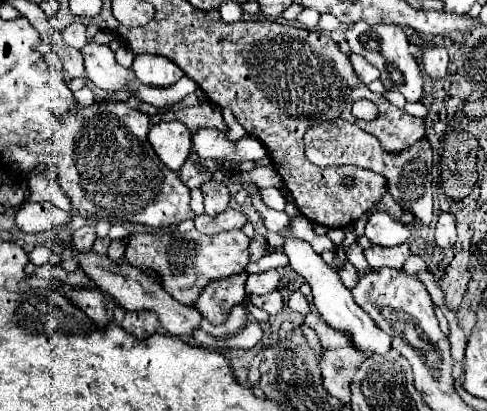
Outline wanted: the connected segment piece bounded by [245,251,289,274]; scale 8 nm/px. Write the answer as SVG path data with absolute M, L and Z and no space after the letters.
M281 251L266 254L257 262L250 262L245 268L247 274L257 274L269 269L277 269L289 265L288 258Z

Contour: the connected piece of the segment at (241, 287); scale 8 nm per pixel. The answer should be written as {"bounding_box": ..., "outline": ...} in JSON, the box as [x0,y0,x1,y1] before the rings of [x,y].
{"bounding_box":[195,274,247,326],"outline":[[[237,274],[209,284],[205,292],[201,292],[195,308],[211,324],[215,326],[221,324],[223,316],[229,316],[231,308],[239,304],[239,300],[245,300],[245,280],[247,280],[247,274]]]}

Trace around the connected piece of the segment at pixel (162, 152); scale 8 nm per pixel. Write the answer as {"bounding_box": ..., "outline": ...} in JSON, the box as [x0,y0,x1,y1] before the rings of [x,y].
{"bounding_box":[147,120,191,172],"outline":[[[179,120],[155,124],[147,140],[151,142],[161,162],[169,166],[169,170],[173,172],[177,172],[183,166],[183,162],[191,152],[191,130]]]}

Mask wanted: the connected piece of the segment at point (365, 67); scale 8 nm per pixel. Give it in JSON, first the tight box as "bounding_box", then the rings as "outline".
{"bounding_box":[349,54,379,84],"outline":[[[351,54],[349,58],[351,58],[353,68],[359,72],[359,78],[361,78],[365,84],[369,84],[369,82],[373,82],[373,80],[379,78],[379,70],[377,70],[375,66],[371,66],[363,56],[359,56],[359,54]]]}

